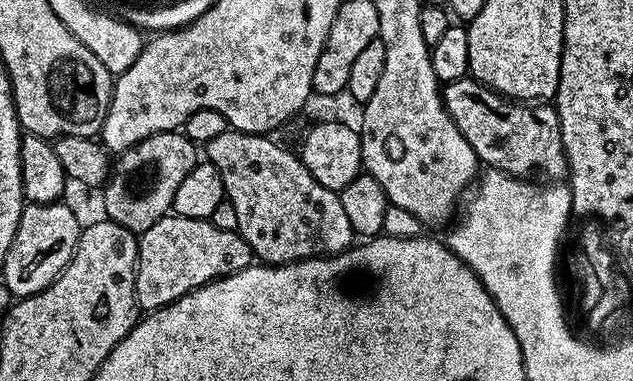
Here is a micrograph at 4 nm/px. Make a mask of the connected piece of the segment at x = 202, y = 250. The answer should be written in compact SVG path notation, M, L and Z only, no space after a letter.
M167 213L139 235L136 247L136 305L141 311L161 310L194 288L253 265L250 244L235 230L214 228L207 218Z

